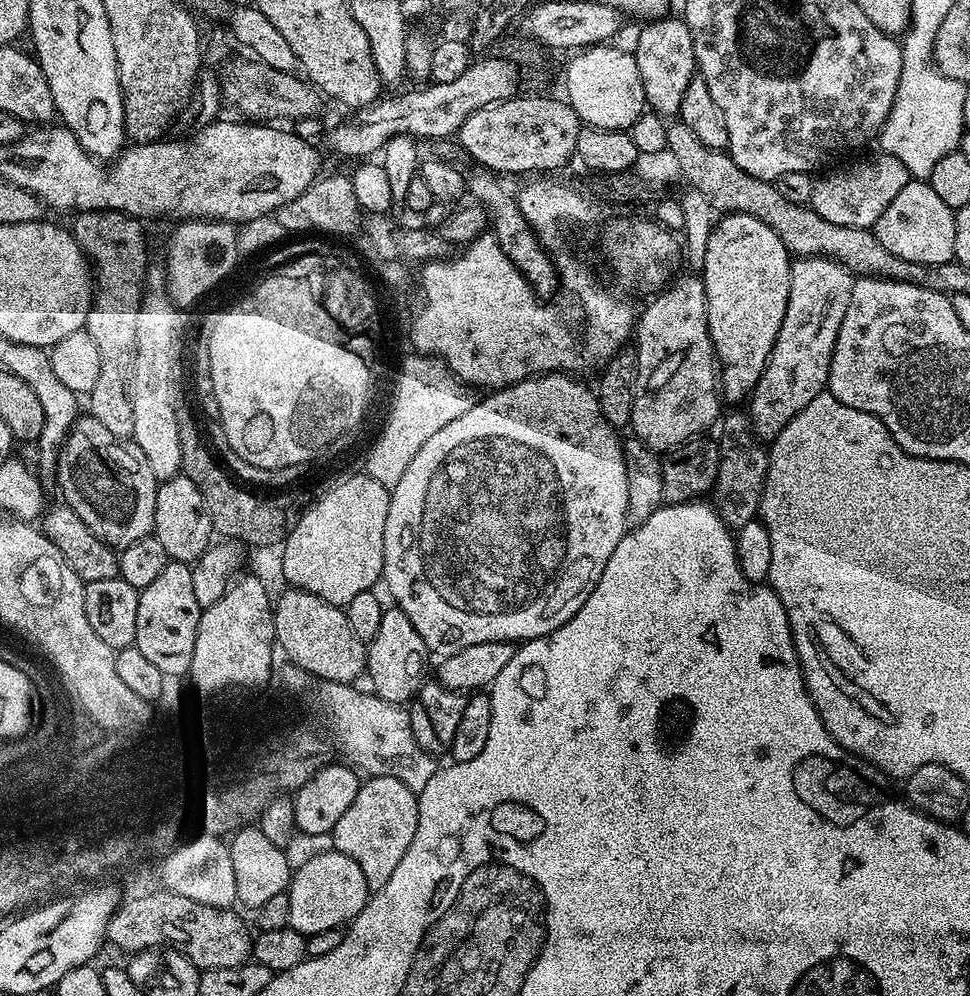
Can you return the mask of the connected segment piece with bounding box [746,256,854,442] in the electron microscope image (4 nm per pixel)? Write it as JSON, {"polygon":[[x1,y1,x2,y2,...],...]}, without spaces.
{"polygon":[[802,256,793,259,790,270,790,298,786,302,786,318,778,330,778,338,772,347,772,356,766,362,762,378,758,378,746,404,746,412,752,421,752,432,757,440,771,442,820,392,828,387,830,358,838,338,838,326,846,318,846,306,850,306,850,290,853,275,847,272,836,260,827,260,824,256]]}

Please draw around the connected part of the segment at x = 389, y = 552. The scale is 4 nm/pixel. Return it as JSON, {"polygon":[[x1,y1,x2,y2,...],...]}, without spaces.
{"polygon":[[545,374,533,376,507,388,493,391,485,400,477,399,462,418,454,418,447,426,442,426,414,454,414,462,406,466,406,474,390,490,390,510,386,514,386,534,384,535,383,587,388,587,392,595,391,603,414,622,414,630,422,634,429,653,443,658,466,650,466,646,478,646,478,642,527,642,539,636,549,636,558,626,562,626,590,598,614,546,624,537,626,531,626,462,621,437,602,418,602,410,591,387,579,384,579,379,568,374]]}

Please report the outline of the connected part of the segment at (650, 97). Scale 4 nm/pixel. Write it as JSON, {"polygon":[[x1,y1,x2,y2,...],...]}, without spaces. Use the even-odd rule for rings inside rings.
{"polygon":[[667,16,661,20,649,21,636,40,632,53,638,74,642,79,645,103,651,111,665,118,675,117,679,111,686,87,696,74,693,39,688,24,679,17]]}

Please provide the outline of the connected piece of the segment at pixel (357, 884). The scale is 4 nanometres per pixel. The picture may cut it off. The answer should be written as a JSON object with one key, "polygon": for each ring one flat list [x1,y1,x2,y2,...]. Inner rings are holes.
{"polygon":[[335,850,295,869,287,893,290,898,288,927,307,937,322,934,322,930,344,928,351,924,352,919,367,906,370,895,366,877,362,875,358,862]]}

